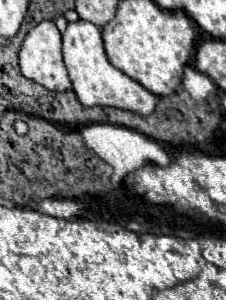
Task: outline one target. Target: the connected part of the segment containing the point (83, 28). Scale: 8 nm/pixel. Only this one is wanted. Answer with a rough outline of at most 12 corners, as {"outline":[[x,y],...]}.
{"outline":[[101,29],[63,33],[63,61],[85,107],[153,113],[157,97],[107,61]]}

